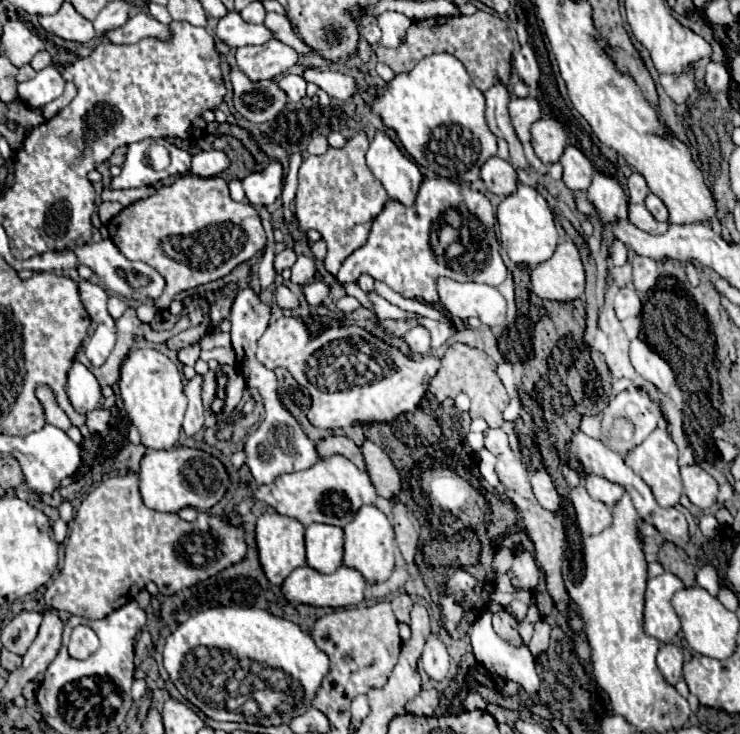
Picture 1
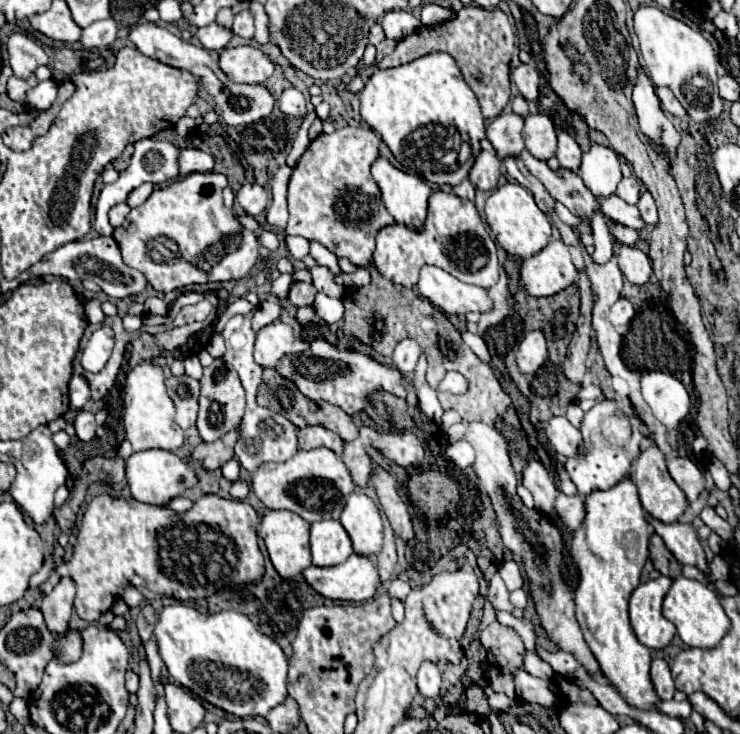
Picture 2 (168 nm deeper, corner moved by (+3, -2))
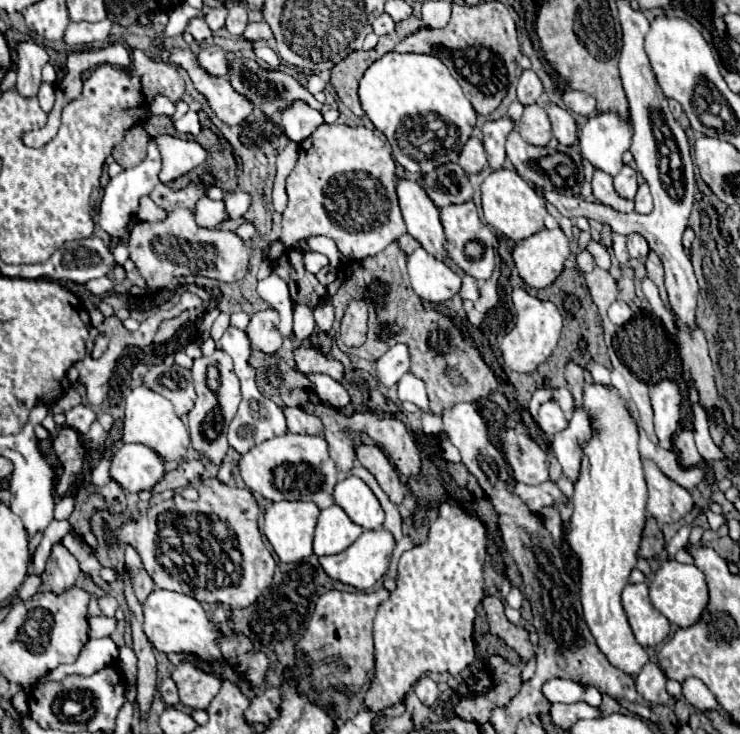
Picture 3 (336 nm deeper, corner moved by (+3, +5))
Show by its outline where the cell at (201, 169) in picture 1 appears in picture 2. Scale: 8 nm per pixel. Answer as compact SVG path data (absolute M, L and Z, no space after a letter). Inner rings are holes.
M183 148L179 154L179 176L187 176L193 172L211 172L213 170L213 156L197 150L197 148Z

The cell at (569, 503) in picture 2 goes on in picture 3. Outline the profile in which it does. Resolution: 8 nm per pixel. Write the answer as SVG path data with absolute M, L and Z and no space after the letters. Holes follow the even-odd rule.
M551 481L541 483L541 485L535 485L535 487L529 487L529 485L523 485L523 483L515 483L515 489L513 491L527 503L527 507L533 513L539 513L539 509L543 509L547 505L569 503L569 499Z

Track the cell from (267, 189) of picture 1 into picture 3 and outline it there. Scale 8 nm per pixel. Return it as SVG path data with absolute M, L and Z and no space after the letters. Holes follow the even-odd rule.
M233 191L225 195L225 207L231 219L239 219L247 213L247 209L251 207L251 195L247 195L245 191Z

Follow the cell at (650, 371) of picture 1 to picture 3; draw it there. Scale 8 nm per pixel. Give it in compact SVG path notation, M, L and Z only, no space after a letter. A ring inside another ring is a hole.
M673 379L651 385L651 405L655 411L655 433L659 441L671 439L681 419L681 387Z

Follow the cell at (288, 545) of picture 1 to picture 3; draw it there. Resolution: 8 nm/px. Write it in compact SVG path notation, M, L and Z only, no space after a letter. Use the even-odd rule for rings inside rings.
M279 501L267 507L263 533L283 563L297 563L299 559L307 559L309 555L313 555L311 541L313 541L313 529L315 529L317 517L319 517L319 509L315 503Z

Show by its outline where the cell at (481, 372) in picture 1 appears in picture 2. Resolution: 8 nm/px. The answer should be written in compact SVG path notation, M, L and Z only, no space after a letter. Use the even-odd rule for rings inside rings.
M371 266L369 272L371 282L367 286L355 288L353 292L349 290L347 296L343 296L345 304L343 334L371 346L383 356L391 356L397 340L403 338L417 340L429 364L427 370L429 384L437 384L447 370L461 372L469 382L467 392L469 396L447 396L447 394L439 396L443 410L457 410L465 422L485 422L493 426L511 406L511 398L503 392L491 366L481 362L473 354L473 350L463 344L459 330L455 330L455 326L447 320L447 316L439 312L427 298L419 298L419 294L413 288L393 284L391 280L381 276L375 266Z

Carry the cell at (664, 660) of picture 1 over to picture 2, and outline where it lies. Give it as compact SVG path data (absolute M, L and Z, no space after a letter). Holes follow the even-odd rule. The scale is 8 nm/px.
M655 658L651 662L651 682L659 696L659 700L671 700L675 694L675 684L669 672L669 664L663 658Z

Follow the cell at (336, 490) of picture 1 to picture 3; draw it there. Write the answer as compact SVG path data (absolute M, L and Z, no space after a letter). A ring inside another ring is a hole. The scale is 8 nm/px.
M285 433L283 437L273 437L241 455L237 465L245 485L269 501L311 501L317 503L319 509L335 503L333 489L339 481L339 471L321 435Z

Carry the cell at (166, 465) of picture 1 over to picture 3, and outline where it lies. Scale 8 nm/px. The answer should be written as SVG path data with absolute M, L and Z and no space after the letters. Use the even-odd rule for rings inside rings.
M123 445L113 457L111 479L129 493L153 489L165 477L165 463L147 445Z

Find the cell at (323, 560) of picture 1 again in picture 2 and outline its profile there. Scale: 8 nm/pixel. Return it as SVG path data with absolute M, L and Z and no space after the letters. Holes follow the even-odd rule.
M339 520L311 524L311 554L315 566L337 566L353 554L353 544Z

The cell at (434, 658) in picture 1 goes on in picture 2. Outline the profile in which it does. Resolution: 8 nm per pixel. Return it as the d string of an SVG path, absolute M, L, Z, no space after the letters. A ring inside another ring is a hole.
M423 662L417 674L417 690L423 698L435 698L439 696L441 688L441 672L439 666L433 662Z

